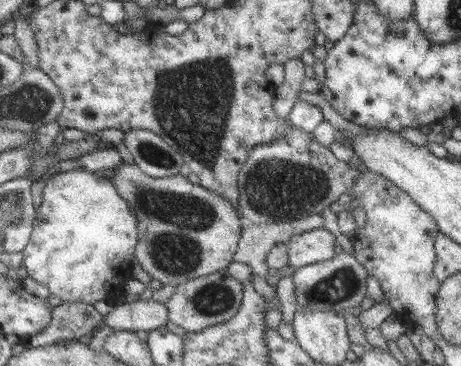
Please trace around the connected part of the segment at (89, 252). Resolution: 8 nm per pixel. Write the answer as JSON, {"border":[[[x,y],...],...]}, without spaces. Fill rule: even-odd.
{"border":[[[82,169],[56,172],[42,188],[40,209],[33,219],[28,244],[21,251],[27,276],[49,290],[52,302],[83,302],[94,306],[97,300],[112,302],[120,296],[122,284],[132,278],[131,262],[136,244],[136,221],[126,202],[103,174]]]}

